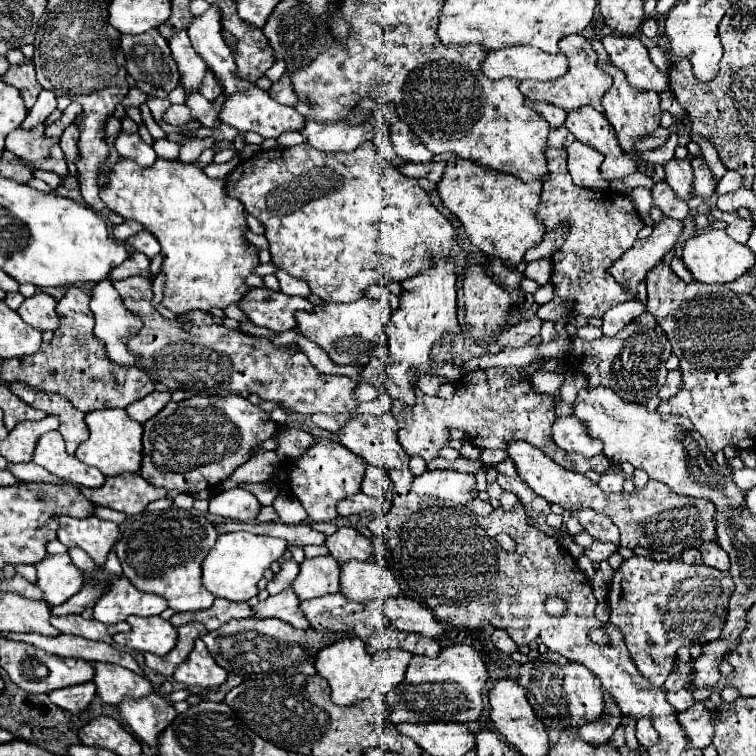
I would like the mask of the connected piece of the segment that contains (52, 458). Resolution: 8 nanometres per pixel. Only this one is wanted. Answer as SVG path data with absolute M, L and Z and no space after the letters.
M47 432L37 442L33 462L49 470L53 476L67 480L75 486L99 488L105 482L105 476L97 468L91 468L65 452L65 442L59 432Z

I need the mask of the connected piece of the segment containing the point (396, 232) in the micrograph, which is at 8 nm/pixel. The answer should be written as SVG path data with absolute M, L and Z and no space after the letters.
M365 142L363 146L355 148L355 152L339 152L339 154L323 154L321 150L309 146L309 144L299 144L293 148L275 148L269 152L259 152L255 154L255 158L243 160L225 180L225 192L231 198L237 198L243 202L247 214L253 214L257 220L261 220L267 228L265 238L271 244L271 262L285 270L287 274L291 274L293 278L305 280L311 288L311 294L317 294L321 300L327 302L351 302L351 300L359 300L363 296L363 292L373 286L373 284L387 284L387 282L403 282L415 274L419 274L421 270L425 270L427 266L431 266L431 256L447 256L453 244L453 228L447 222L447 218L443 218L439 214L439 210L431 204L427 192L419 186L417 180L401 176L397 172L395 166L391 166L389 162L385 162L379 156L377 144L375 142Z

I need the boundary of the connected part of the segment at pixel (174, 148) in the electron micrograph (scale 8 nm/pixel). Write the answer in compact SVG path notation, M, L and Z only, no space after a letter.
M157 140L153 144L153 150L157 152L159 158L165 158L165 160L177 160L179 158L179 144L175 144L171 140Z

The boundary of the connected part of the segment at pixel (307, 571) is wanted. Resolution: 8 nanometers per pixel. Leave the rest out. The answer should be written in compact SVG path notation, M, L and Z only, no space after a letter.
M319 556L305 560L301 572L293 582L293 590L299 594L299 600L311 600L325 594L339 592L339 562L333 556Z

